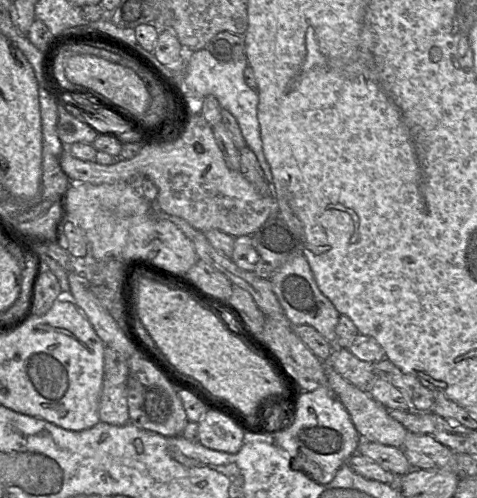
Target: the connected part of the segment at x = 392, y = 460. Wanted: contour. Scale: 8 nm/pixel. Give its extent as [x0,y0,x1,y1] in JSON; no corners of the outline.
[357,438,413,477]

